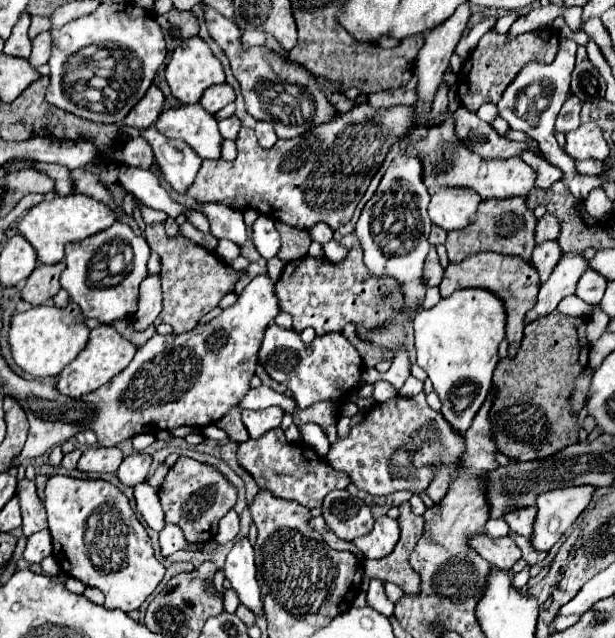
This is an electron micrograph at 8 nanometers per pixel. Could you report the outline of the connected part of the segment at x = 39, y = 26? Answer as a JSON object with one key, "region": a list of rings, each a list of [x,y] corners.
{"region":[[[33,16],[31,28],[29,28],[29,36],[35,38],[39,32],[45,32],[49,28],[51,28],[51,20],[47,16]]]}

